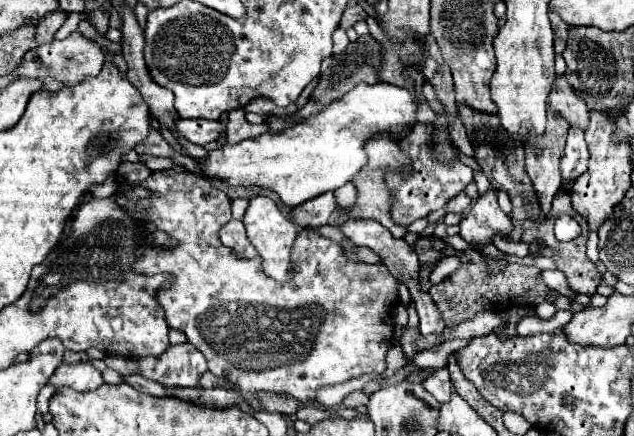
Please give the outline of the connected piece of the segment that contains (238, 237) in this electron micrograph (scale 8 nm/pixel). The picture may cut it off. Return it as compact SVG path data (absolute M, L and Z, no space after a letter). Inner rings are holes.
M231 218L219 232L221 236L221 242L231 248L237 256L241 258L255 258L257 256L257 250L255 246L251 246L249 238L247 238L247 232L243 230L243 222L241 220L235 220Z

